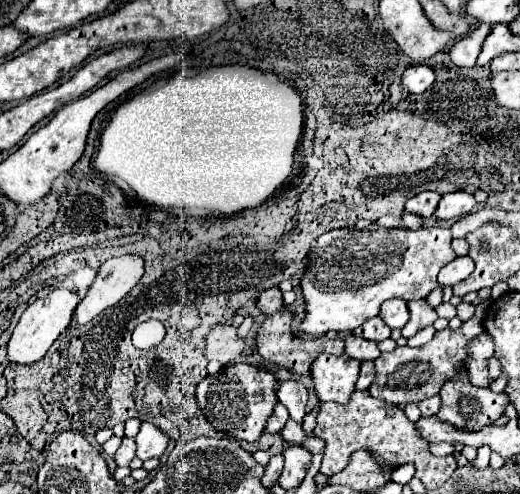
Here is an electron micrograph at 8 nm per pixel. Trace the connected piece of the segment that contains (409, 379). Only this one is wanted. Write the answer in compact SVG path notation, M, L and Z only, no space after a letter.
M470 318L466 320L458 330L442 330L436 332L434 338L420 346L420 348L410 348L402 346L392 352L382 352L374 364L376 364L376 380L370 386L370 394L378 400L390 402L394 406L406 406L406 404L418 404L426 398L432 398L440 392L444 382L452 380L456 372L462 368L466 370L466 360L468 360L468 344L484 332L482 320L480 318Z

